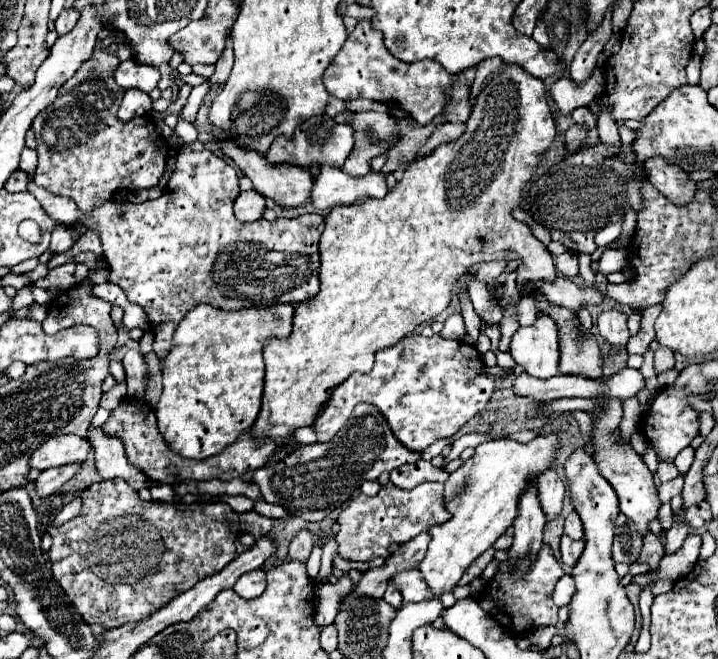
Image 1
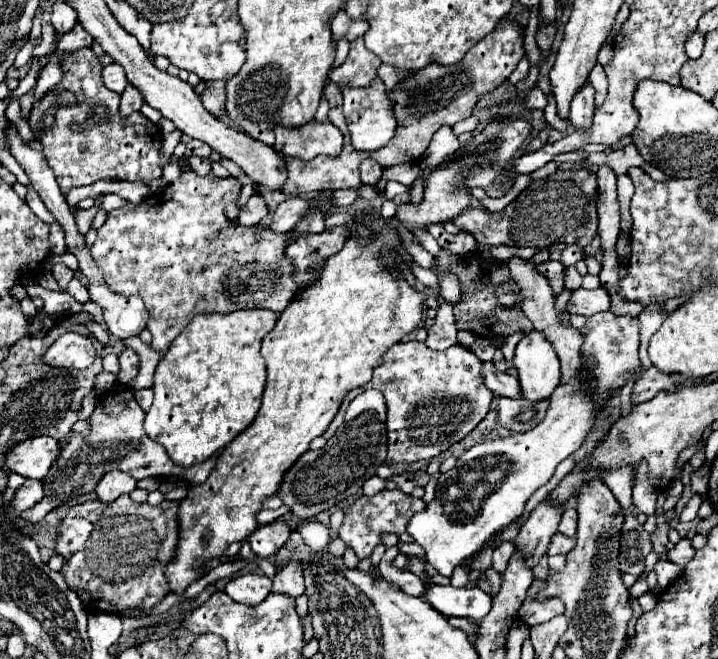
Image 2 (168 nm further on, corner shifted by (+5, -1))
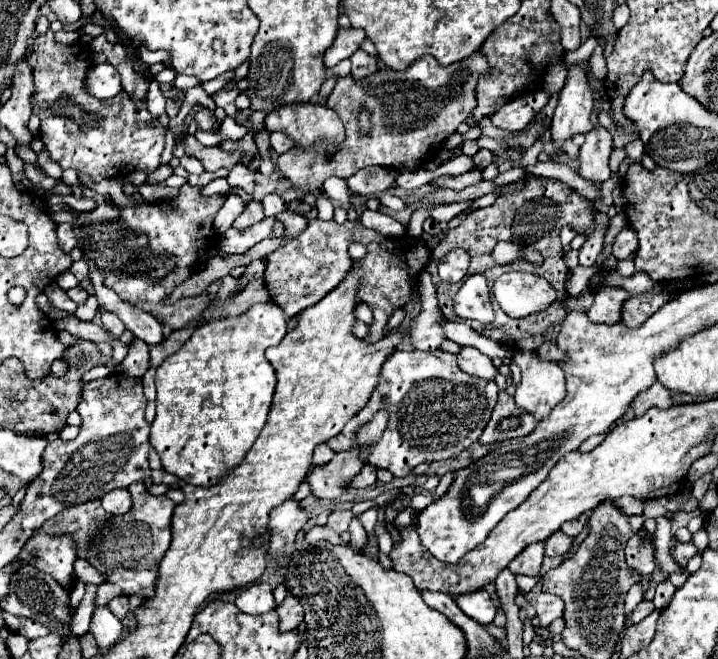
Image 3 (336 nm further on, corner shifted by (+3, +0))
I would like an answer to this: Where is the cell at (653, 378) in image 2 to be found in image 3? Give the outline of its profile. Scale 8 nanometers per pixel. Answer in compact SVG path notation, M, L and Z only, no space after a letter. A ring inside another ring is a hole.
M658 381L644 393L640 393L636 397L636 401L632 403L632 409L636 413L636 417L644 415L648 409L652 407L658 407L658 409L668 409L672 405L672 399L670 399L670 393L668 389L664 389Z

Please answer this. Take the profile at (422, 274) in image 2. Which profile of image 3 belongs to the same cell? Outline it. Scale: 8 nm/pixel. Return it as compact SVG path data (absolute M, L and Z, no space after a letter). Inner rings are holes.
M428 271L420 273L418 291L420 291L420 301L424 301L424 303L422 303L420 315L410 321L410 327L408 327L410 343L414 345L414 349L420 349L420 351L438 349L440 343L444 341L444 333L442 333L444 317L438 309L436 287L434 287Z

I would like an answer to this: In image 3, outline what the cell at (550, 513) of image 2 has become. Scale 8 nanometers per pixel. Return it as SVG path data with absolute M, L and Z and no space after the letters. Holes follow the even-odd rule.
M534 543L530 547L526 547L510 565L508 569L514 575L538 575L540 573L540 565L544 559L544 543Z

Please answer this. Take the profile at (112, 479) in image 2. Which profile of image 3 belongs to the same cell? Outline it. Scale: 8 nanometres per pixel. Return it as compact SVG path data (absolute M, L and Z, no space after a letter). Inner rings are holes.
M116 489L108 493L108 497L102 497L102 507L110 515L124 515L132 507L132 497L128 489Z

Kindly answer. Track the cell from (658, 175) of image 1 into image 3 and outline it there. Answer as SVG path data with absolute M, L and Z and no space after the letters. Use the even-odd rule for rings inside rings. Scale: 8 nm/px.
M636 139L626 145L626 151L628 151L628 159L632 159L632 163L640 163L642 153L644 153L644 143L640 139Z

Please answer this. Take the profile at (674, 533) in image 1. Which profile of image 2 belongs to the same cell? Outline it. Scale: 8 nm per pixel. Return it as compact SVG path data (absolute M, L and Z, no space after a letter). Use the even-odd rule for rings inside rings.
M694 494L692 500L682 508L678 520L680 520L680 522L690 522L690 520L694 520L694 518L698 516L698 508L700 508L700 504L702 504L702 498L700 498L698 494Z

